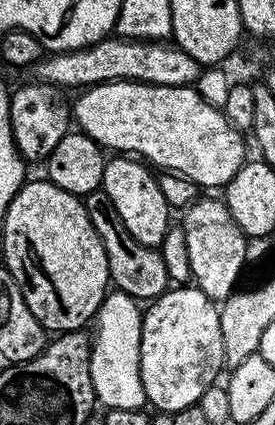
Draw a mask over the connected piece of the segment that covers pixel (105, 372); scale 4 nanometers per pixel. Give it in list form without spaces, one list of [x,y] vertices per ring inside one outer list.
[[[112,291],[105,296],[100,304],[100,311],[94,318],[96,325],[96,337],[91,338],[92,358],[90,359],[90,375],[94,383],[96,400],[101,406],[108,409],[144,409],[146,398],[142,387],[142,375],[140,374],[140,322],[142,309],[136,298]]]

